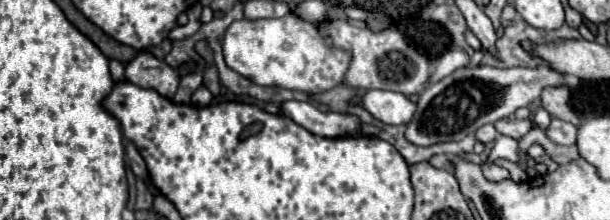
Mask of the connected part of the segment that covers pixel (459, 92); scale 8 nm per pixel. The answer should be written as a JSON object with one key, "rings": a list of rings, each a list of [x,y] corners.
{"rings":[[[547,63],[535,67],[461,67],[435,85],[429,85],[417,103],[417,111],[405,129],[405,139],[417,147],[429,147],[445,141],[461,141],[475,133],[485,123],[495,123],[515,113],[519,107],[527,107],[539,99],[545,87],[567,85],[565,75],[553,71]]]}

